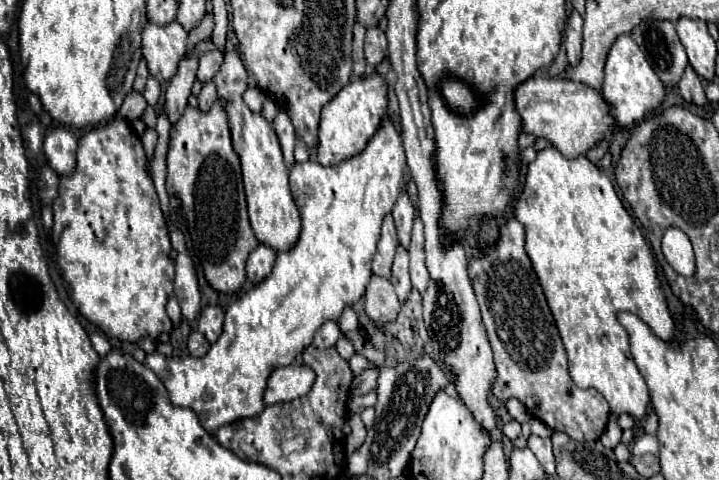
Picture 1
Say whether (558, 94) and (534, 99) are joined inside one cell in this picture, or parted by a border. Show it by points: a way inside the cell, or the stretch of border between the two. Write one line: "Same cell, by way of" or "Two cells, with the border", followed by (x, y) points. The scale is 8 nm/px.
Same cell, by way of (546, 95)

